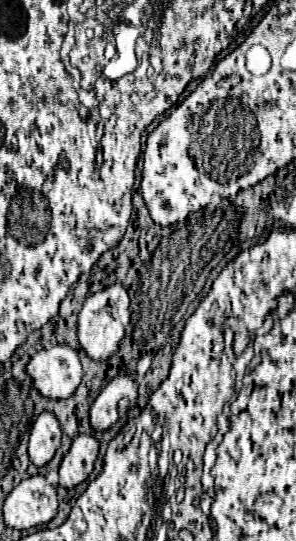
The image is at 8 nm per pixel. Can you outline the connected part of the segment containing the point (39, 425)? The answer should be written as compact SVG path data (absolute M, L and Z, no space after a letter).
M42 412L30 428L28 456L36 466L46 466L60 446L60 424L52 412Z

